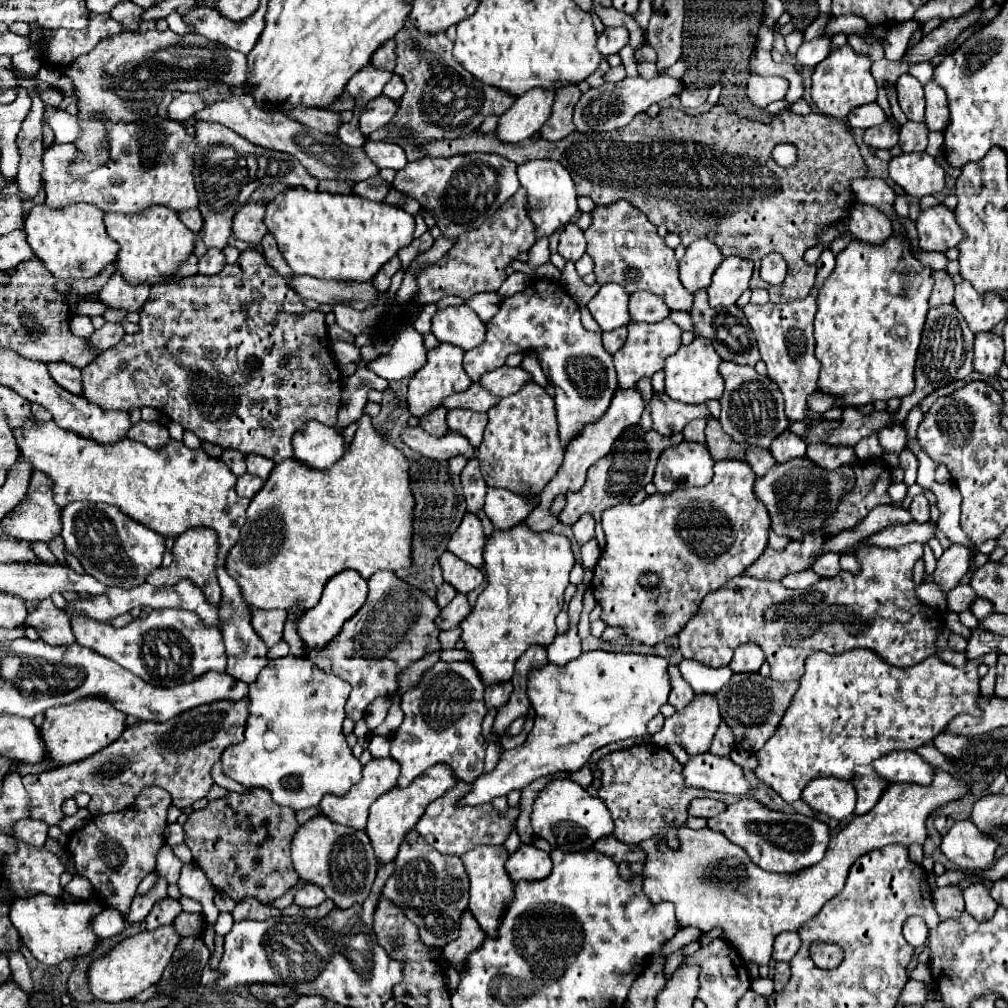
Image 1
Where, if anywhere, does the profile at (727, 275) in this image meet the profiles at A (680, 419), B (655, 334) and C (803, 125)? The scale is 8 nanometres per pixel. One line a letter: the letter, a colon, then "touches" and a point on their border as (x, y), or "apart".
A: apart
B: apart
C: touches (748, 260)

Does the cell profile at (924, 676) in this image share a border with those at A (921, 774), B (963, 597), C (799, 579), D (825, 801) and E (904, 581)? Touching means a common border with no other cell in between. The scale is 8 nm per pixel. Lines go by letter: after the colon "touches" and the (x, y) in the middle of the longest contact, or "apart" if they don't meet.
A: touches (893, 751)
B: apart
C: apart
D: touches (823, 776)
E: touches (862, 648)

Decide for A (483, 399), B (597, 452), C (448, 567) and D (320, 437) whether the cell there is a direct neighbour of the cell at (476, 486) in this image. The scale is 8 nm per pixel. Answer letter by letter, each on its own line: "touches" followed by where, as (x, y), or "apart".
A: apart
B: apart
C: apart
D: apart

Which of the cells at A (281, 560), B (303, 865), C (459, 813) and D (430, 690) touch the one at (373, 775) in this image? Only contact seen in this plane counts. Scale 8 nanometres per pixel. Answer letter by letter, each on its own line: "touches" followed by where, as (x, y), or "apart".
A: apart
B: touches (341, 824)
C: apart
D: touches (399, 768)

